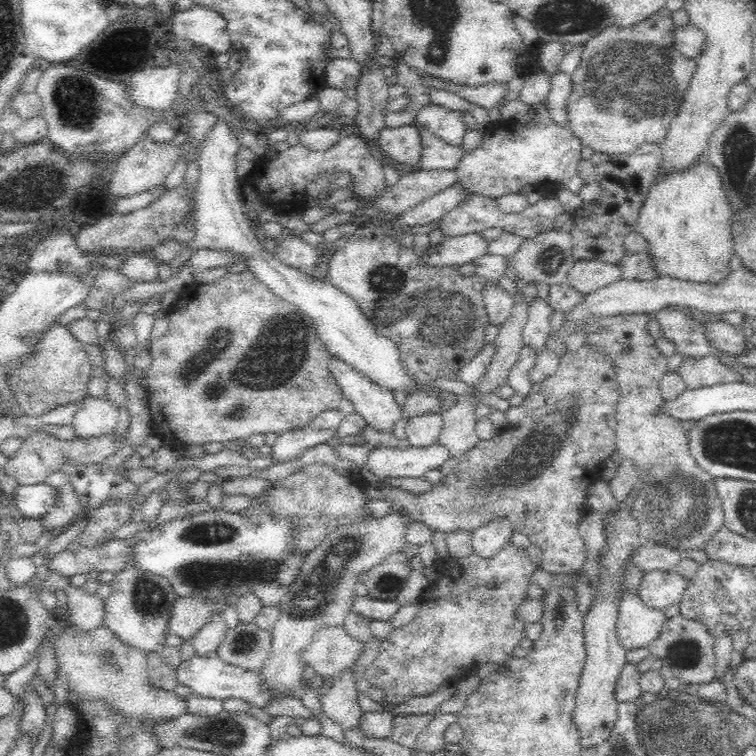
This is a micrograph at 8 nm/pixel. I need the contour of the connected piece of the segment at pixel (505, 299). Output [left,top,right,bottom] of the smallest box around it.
[483,281,514,326]

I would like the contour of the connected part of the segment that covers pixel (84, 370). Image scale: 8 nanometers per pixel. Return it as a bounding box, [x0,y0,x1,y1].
[6,324,92,416]

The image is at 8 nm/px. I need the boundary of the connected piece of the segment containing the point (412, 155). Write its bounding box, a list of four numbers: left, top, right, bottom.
[376,125,423,171]

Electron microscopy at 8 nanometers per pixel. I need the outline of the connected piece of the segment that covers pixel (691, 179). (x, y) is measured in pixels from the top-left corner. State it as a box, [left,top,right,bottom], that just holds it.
[636,156,733,284]

